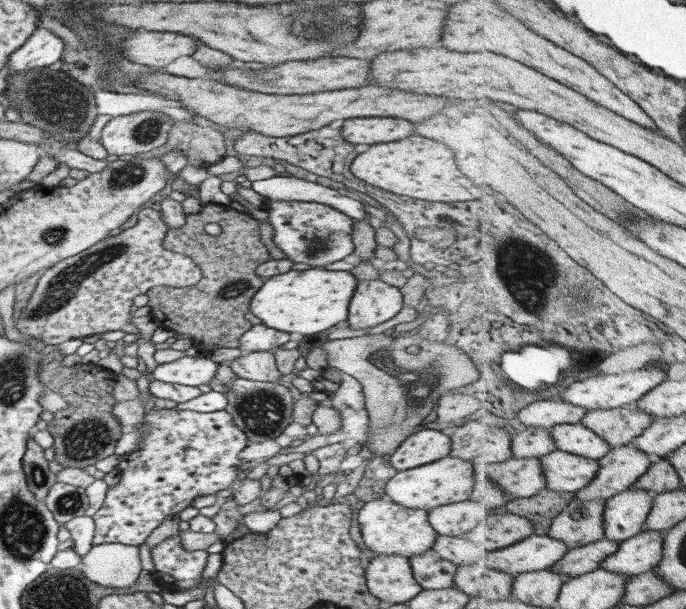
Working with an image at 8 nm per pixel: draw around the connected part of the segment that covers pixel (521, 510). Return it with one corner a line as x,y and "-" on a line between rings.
547,488
533,498
513,498
504,508
495,512
515,513
531,520
538,535
549,535
553,519
561,514
569,502
576,498
575,493
553,492

